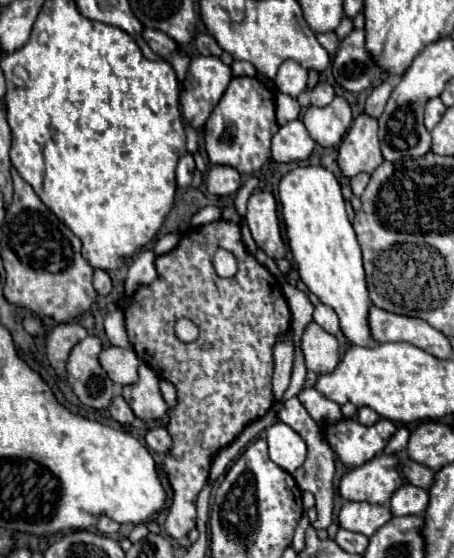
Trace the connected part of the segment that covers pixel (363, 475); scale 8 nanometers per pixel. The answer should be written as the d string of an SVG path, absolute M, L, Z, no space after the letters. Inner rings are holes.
M377 455L369 463L345 473L339 493L347 501L387 503L391 495L405 483L397 455Z

